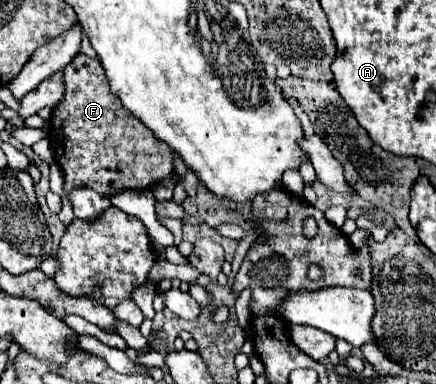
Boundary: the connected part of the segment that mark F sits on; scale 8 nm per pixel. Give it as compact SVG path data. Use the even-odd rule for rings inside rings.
M78 54L74 64L68 64L62 72L66 94L54 108L50 138L56 160L64 172L66 194L76 186L88 186L104 196L122 188L142 190L174 174L170 146L160 142L152 130L112 94L98 58Z

